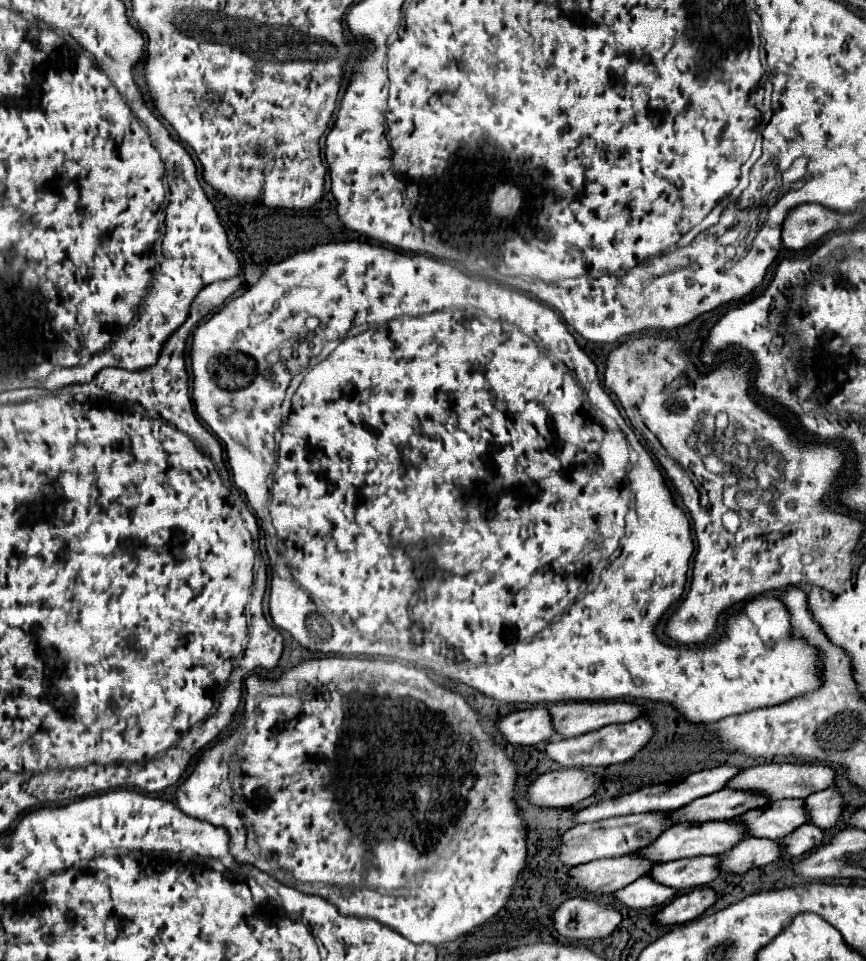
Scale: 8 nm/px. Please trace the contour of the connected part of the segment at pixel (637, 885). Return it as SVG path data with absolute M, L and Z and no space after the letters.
M641 876L641 880L635 880L633 884L627 884L625 888L617 890L615 902L621 902L629 908L653 908L669 902L675 894L677 890L657 884L649 876Z

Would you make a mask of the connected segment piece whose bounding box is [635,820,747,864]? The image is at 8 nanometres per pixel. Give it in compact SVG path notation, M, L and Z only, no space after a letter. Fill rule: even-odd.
M719 820L719 822L705 822L705 824L677 824L667 828L653 844L649 844L643 850L637 850L637 856L647 856L647 860L657 862L671 862L671 860L681 860L681 858L693 858L693 856L719 856L725 854L733 844L739 840L747 838L745 828L737 824L735 820Z

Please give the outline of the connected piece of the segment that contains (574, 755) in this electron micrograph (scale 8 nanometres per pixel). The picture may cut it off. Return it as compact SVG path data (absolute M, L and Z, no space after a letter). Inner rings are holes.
M633 720L627 724L609 724L601 730L593 730L587 734L581 734L577 738L567 740L553 740L547 744L547 756L555 762L559 762L565 768L587 768L587 766L609 766L617 762L625 762L633 758L653 736L653 726L649 720Z

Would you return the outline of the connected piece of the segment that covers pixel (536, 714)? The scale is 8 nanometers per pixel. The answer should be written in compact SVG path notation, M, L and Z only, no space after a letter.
M529 708L511 712L497 722L497 730L503 740L515 746L533 746L547 738L553 738L555 730L551 726L551 716L545 708Z

